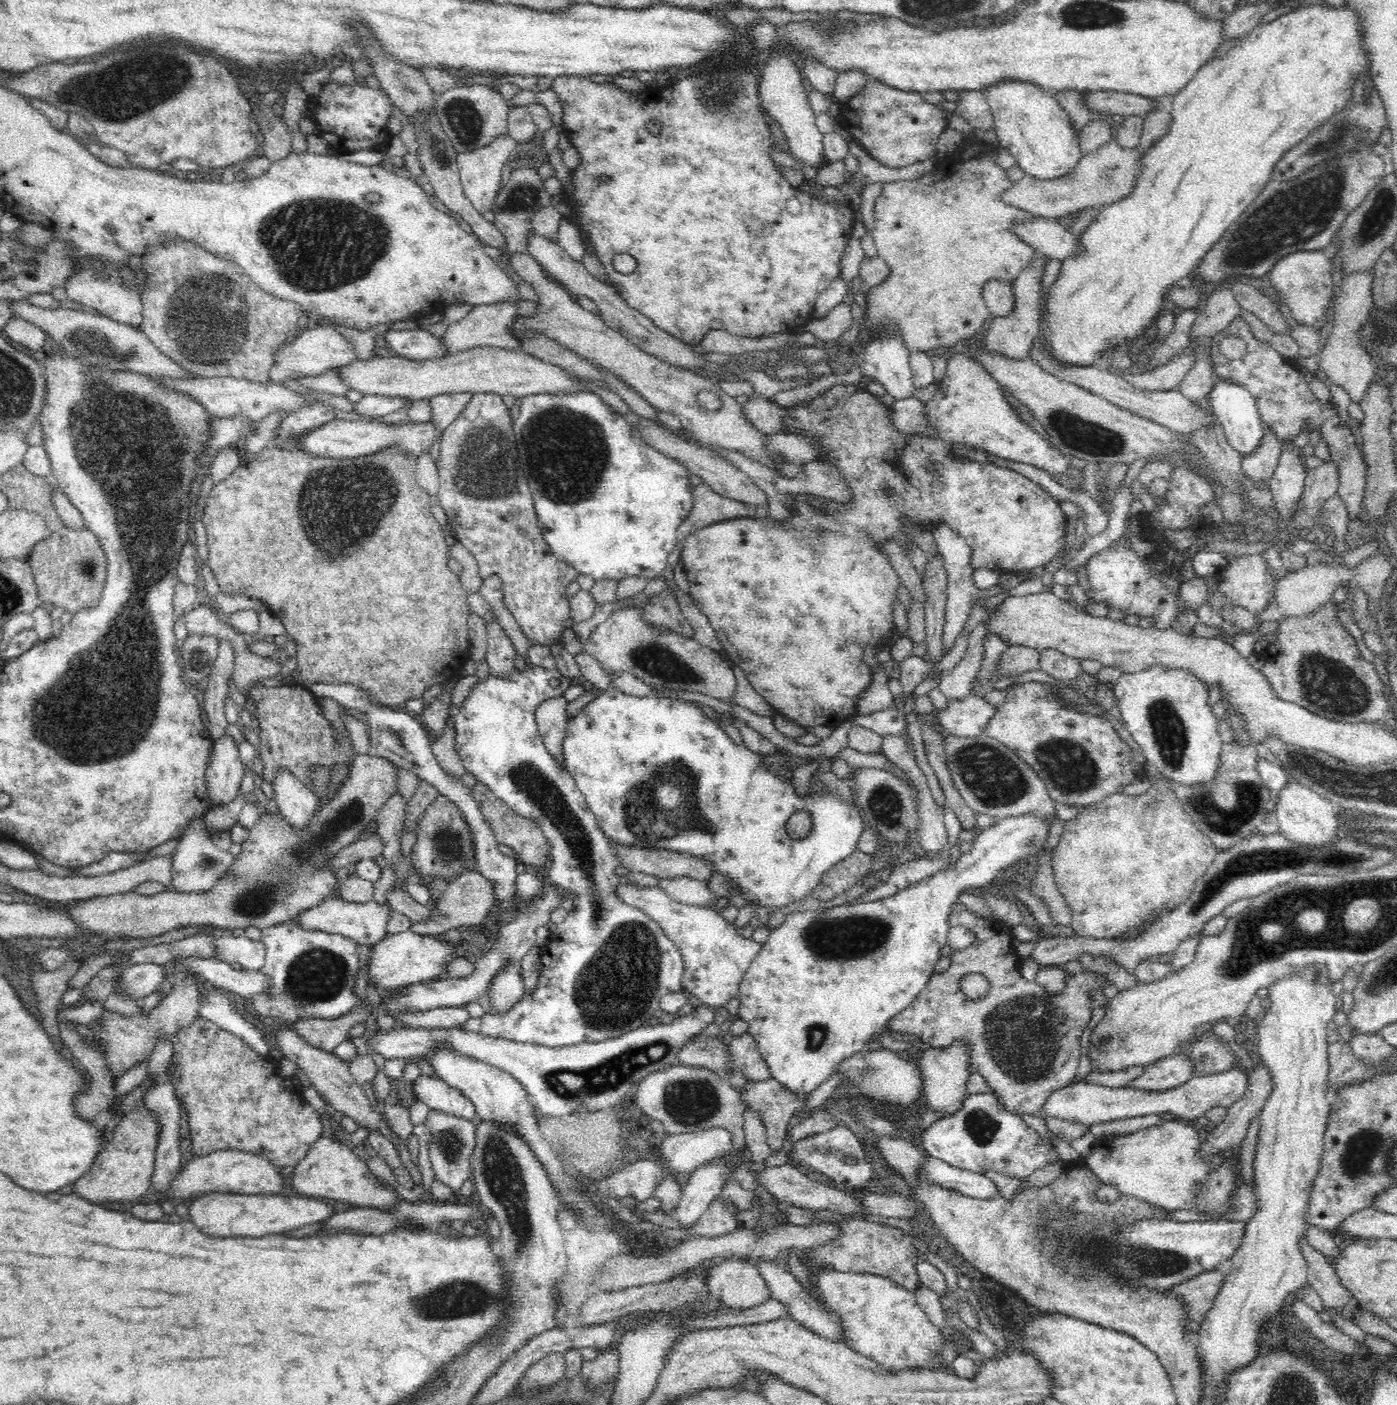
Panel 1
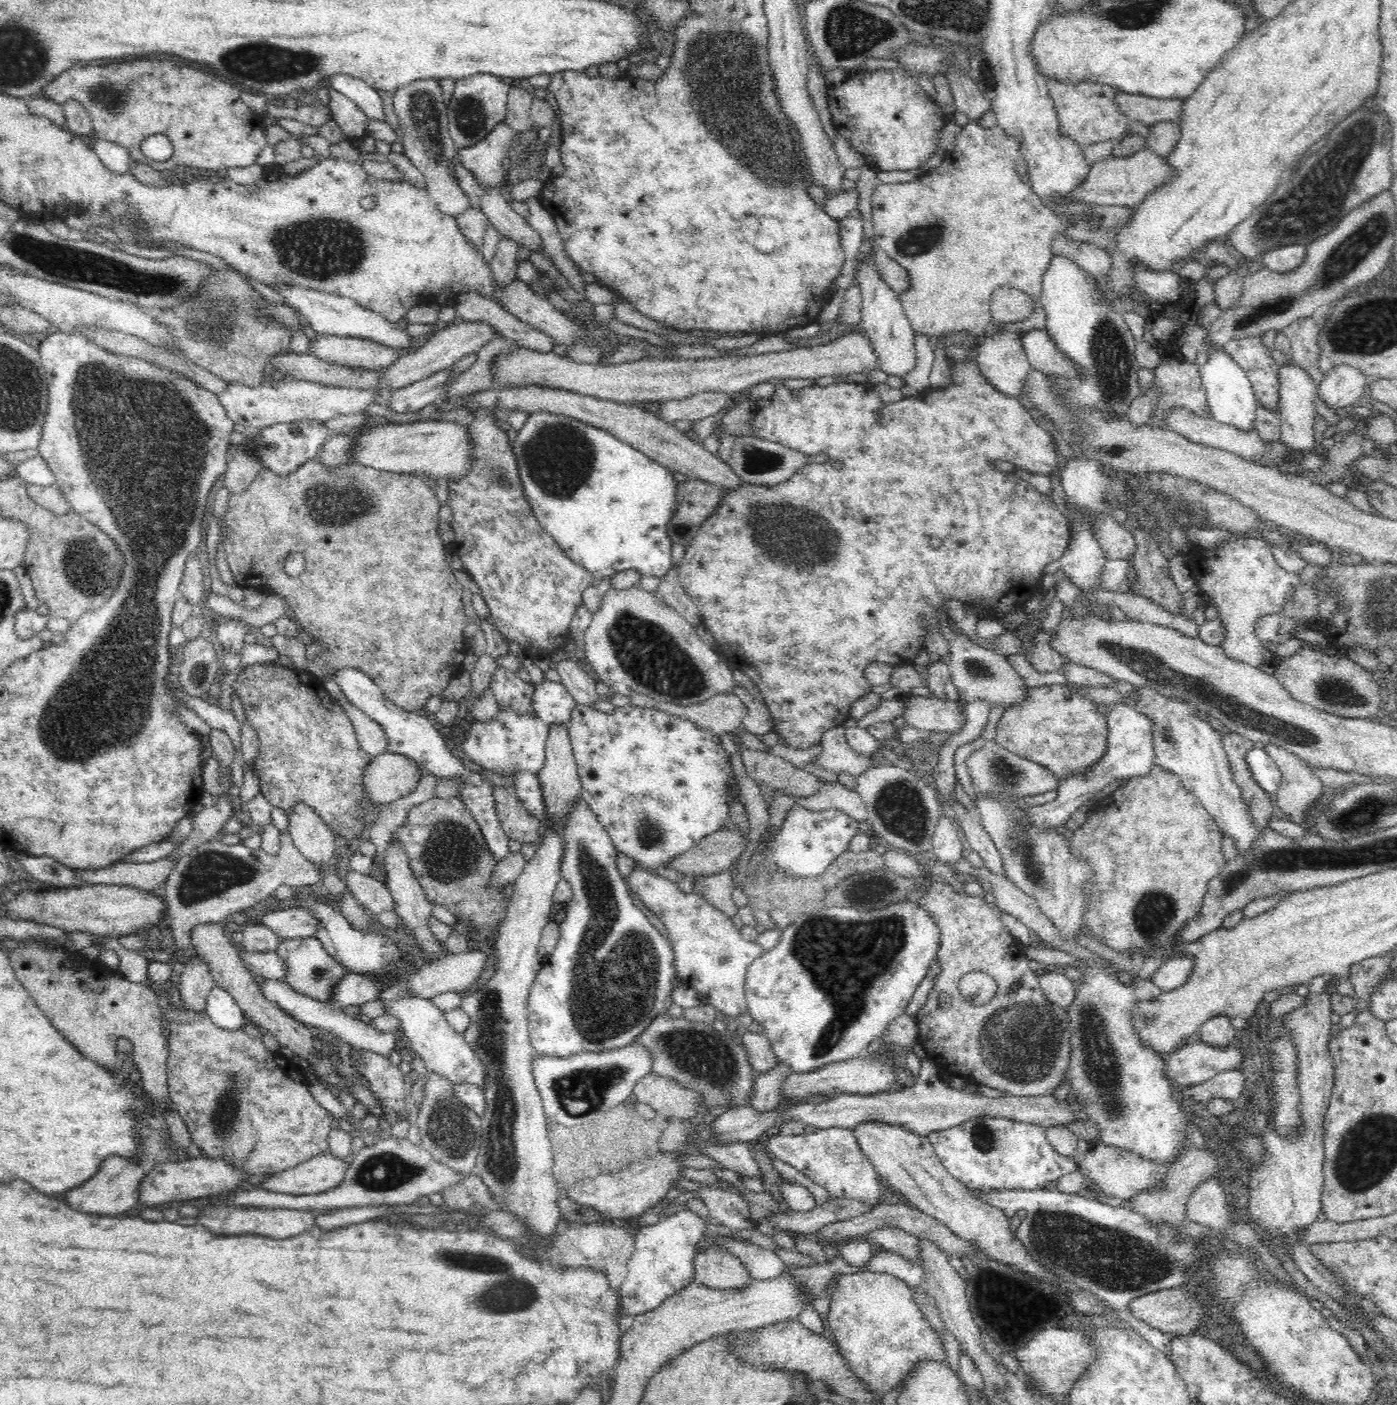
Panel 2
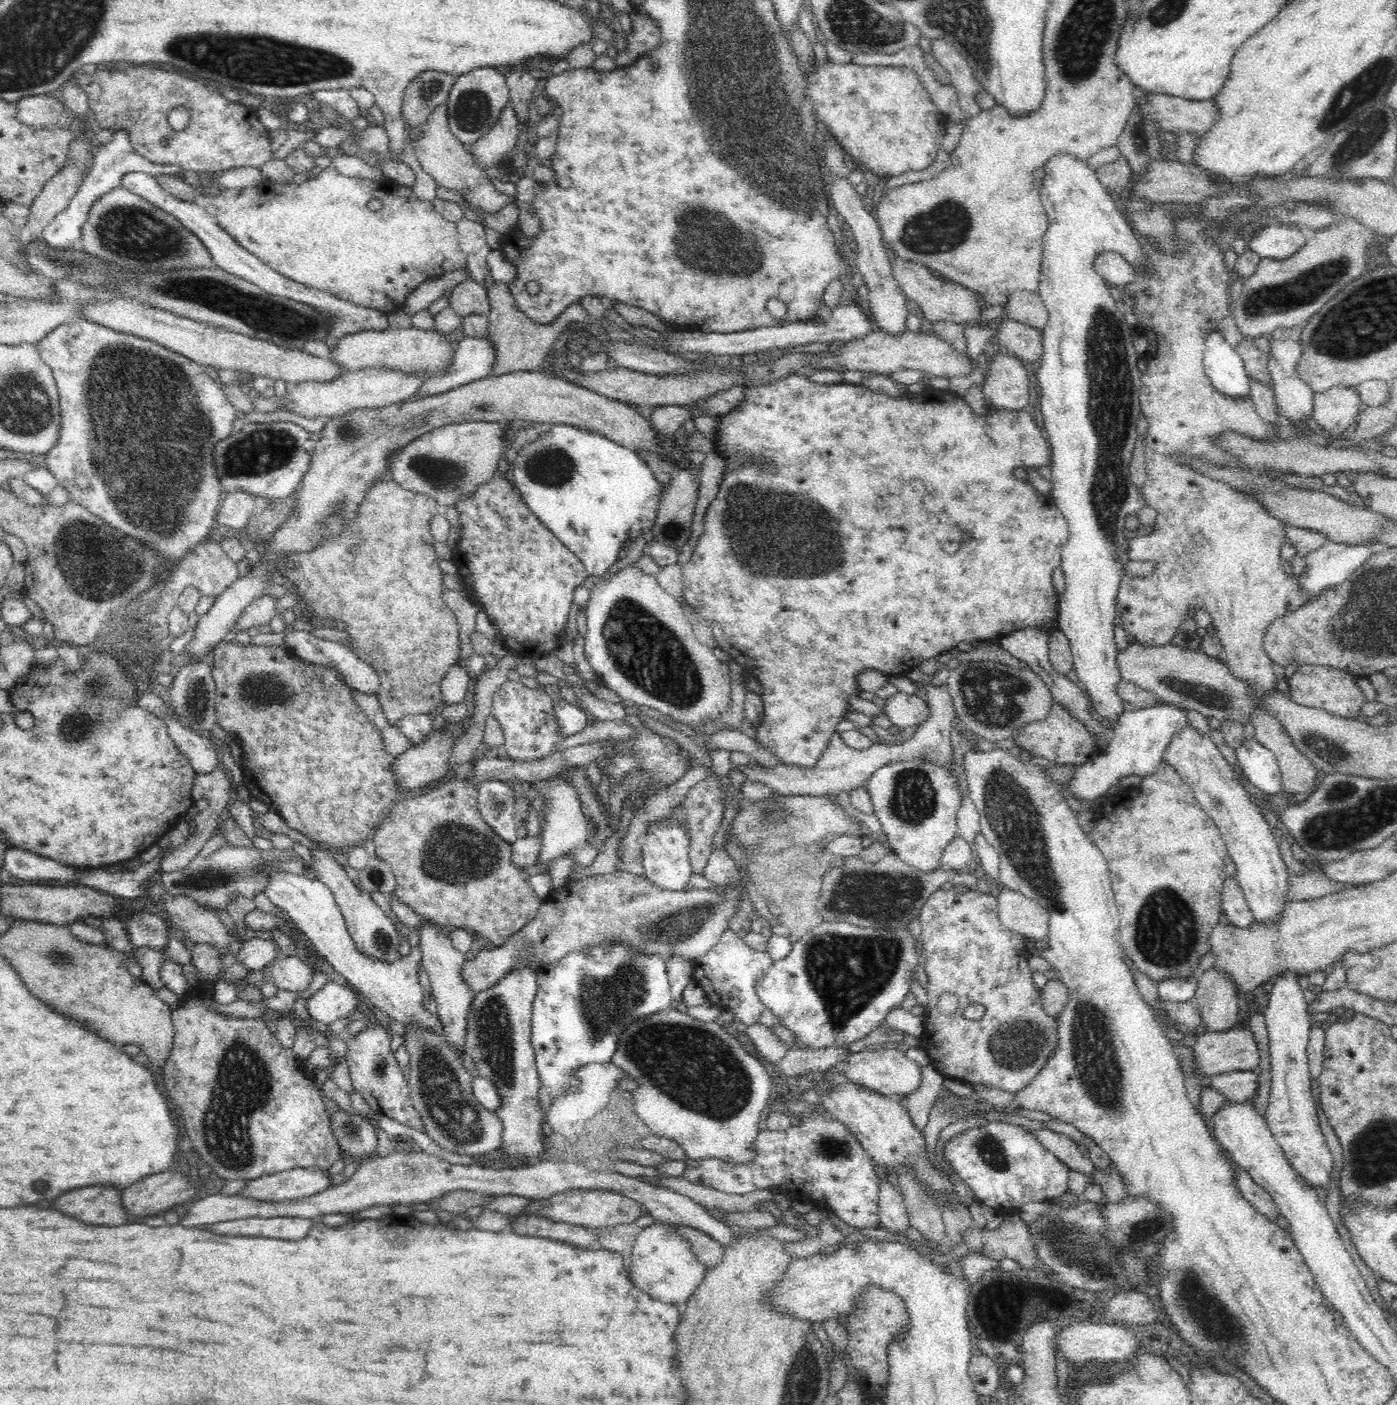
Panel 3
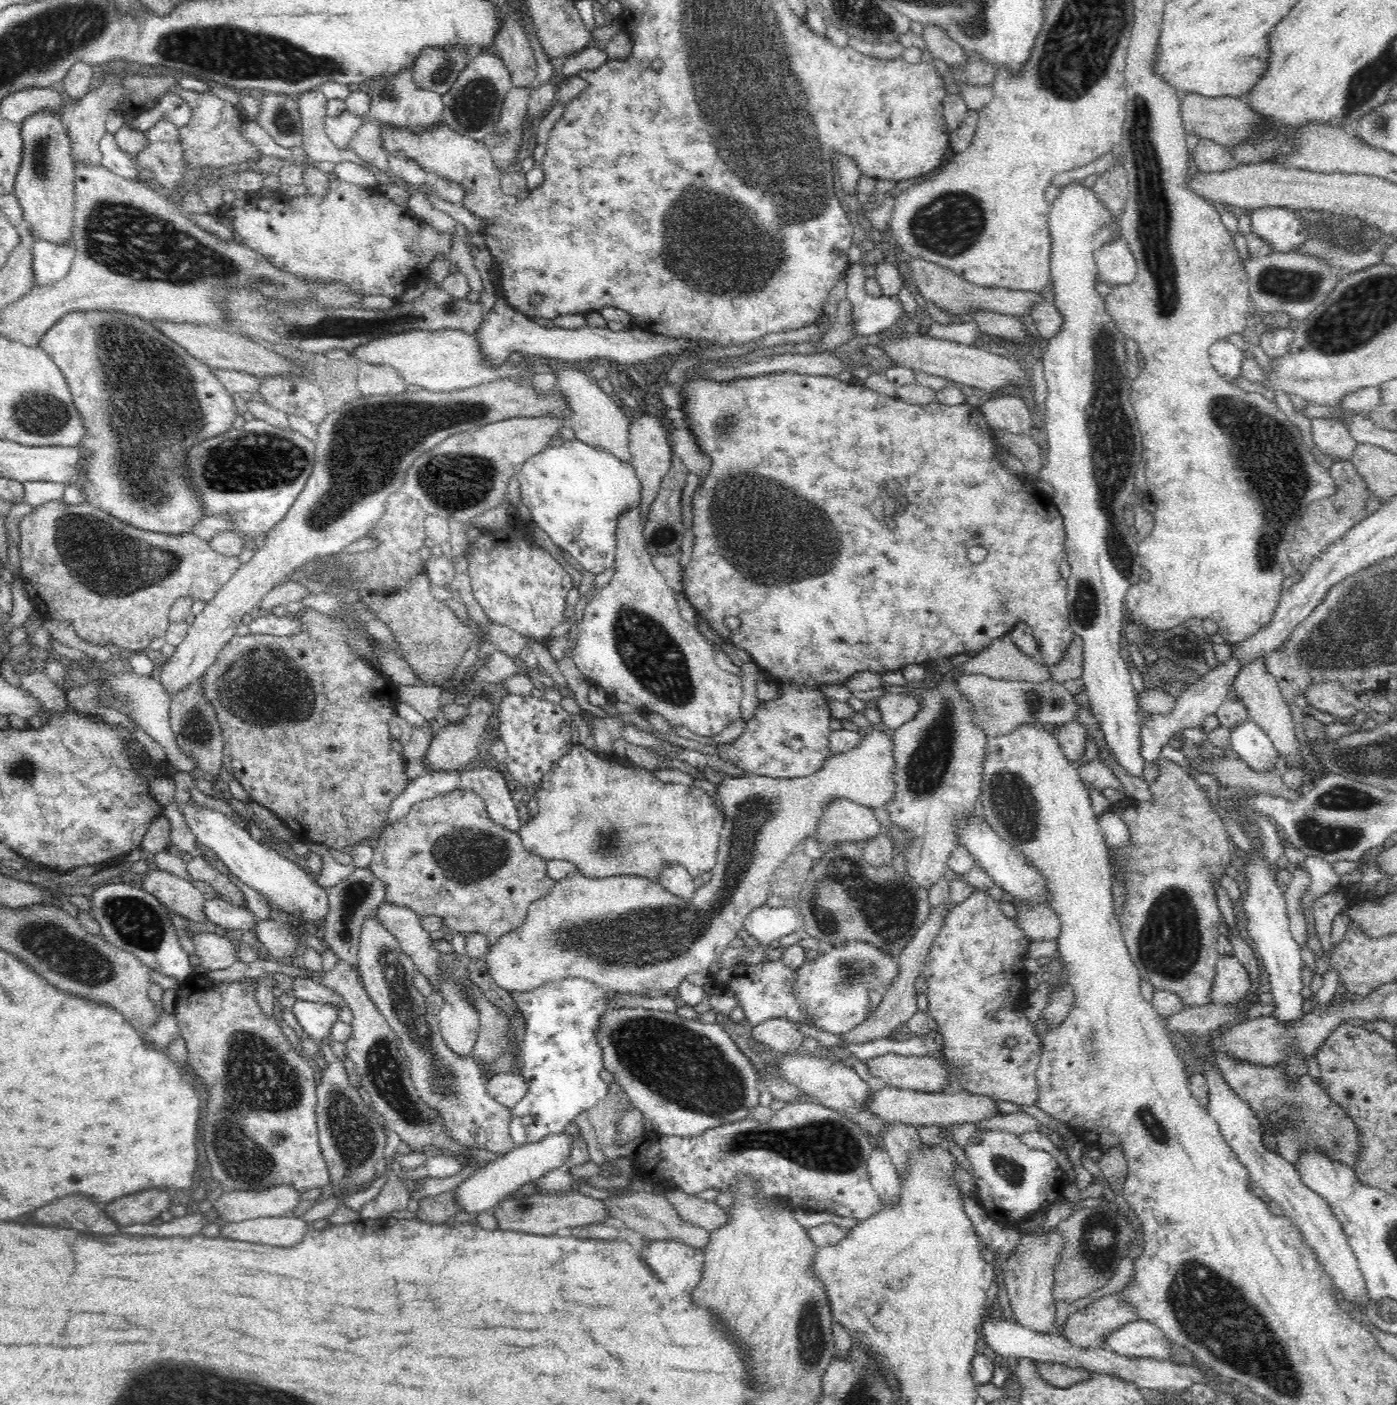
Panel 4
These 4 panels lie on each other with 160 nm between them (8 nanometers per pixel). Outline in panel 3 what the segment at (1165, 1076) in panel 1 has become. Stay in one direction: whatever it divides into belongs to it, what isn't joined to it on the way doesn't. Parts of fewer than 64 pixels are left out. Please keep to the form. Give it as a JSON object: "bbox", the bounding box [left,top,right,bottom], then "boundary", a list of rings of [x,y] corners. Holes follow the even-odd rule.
{"bbox":[1193,1026,1260,1081],"boundary":[[[1232,1026],[1231,1029],[1222,1032],[1201,1031],[1197,1033],[1193,1049],[1196,1072],[1203,1081],[1223,1072],[1254,1070],[1260,1063],[1260,1050],[1254,1040],[1254,1034],[1244,1026]]]}

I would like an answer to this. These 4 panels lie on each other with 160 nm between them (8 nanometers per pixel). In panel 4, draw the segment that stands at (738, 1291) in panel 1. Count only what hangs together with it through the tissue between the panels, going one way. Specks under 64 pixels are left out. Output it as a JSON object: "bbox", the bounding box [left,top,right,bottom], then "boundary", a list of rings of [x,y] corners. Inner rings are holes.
{"bbox":[603,1179,709,1249],"boundary":[[[633,1179],[620,1196],[610,1196],[603,1203],[610,1217],[624,1221],[625,1226],[653,1240],[678,1239],[700,1249],[708,1242],[709,1231],[682,1220],[665,1195],[654,1192],[654,1184],[651,1182]]]}

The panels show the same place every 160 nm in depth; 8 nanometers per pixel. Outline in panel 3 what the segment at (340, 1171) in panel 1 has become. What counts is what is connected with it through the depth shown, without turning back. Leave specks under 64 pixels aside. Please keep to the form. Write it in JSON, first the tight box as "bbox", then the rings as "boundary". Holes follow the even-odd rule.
{"bbox":[237,1168,333,1202],"boundary":[[[292,1168],[247,1181],[246,1186],[237,1194],[262,1202],[298,1200],[318,1194],[330,1187],[333,1173],[332,1169]]]}

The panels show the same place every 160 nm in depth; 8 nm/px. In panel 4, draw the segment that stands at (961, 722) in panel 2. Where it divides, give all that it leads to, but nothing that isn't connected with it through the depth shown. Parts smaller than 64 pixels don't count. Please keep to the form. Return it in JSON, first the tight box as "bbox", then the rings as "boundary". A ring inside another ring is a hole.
{"bbox":[872,693,919,730],"boundary":[[[884,693],[872,705],[881,714],[881,722],[892,730],[912,720],[919,711],[918,699],[906,693]]]}

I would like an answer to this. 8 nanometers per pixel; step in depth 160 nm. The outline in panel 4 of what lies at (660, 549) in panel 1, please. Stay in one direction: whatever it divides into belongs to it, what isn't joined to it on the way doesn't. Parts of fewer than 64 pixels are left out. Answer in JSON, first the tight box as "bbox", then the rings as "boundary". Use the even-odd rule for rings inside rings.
{"bbox":[517,439,641,575],"boundary":[[[575,439],[564,442],[562,446],[548,447],[528,458],[520,468],[517,480],[520,484],[521,504],[530,510],[534,524],[540,526],[554,544],[569,552],[574,560],[578,560],[586,571],[594,575],[615,566],[618,515],[641,502],[641,482],[632,463],[626,464],[605,450],[592,448]]]}

